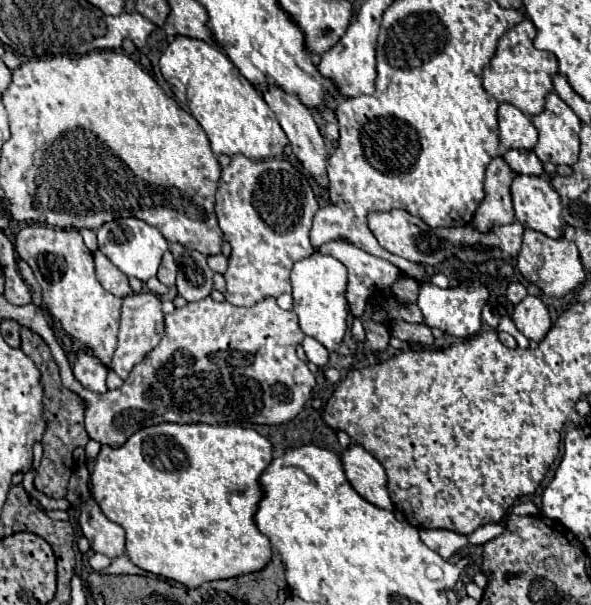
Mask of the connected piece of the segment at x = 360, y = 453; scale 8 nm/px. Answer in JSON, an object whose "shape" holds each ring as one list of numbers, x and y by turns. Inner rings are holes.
{"shape":[[353,444,343,452,343,468,347,480,359,496,377,508,395,512,391,498,387,494,387,474,385,468,359,444]]}

